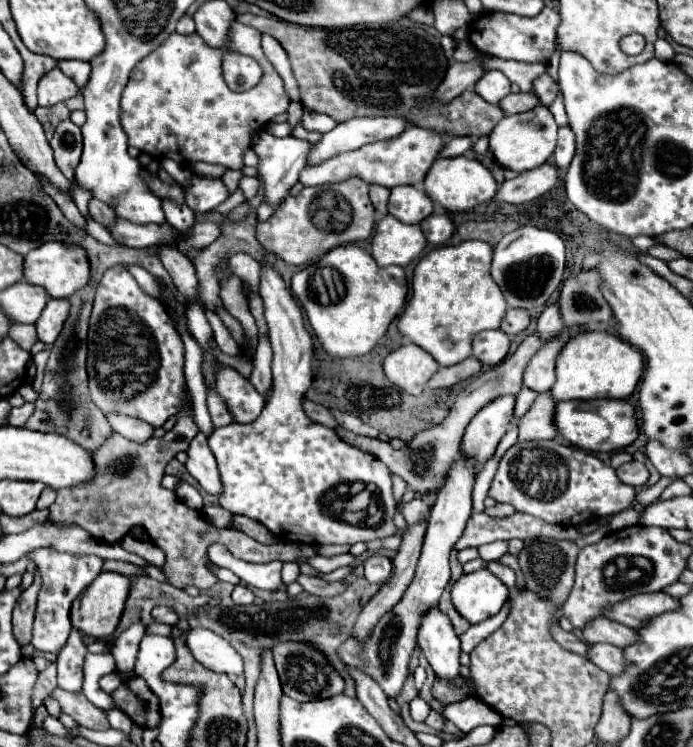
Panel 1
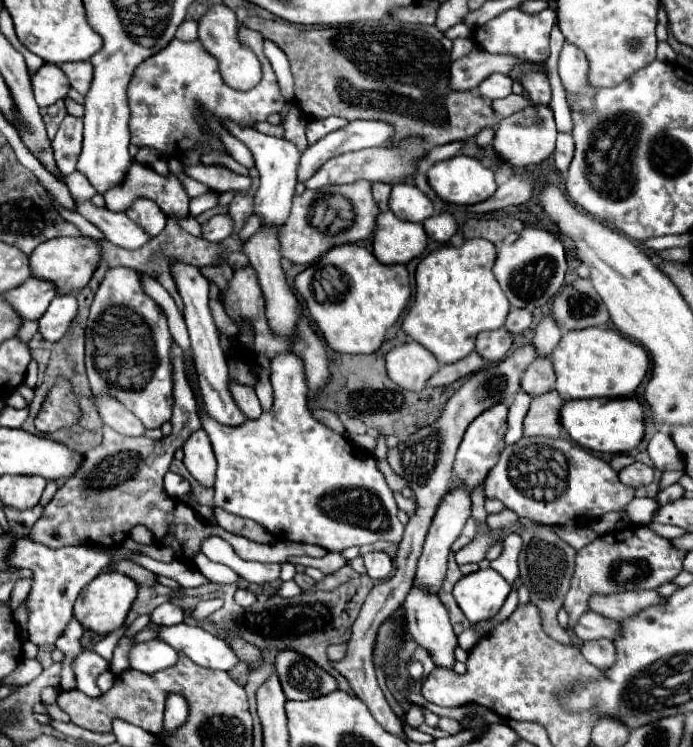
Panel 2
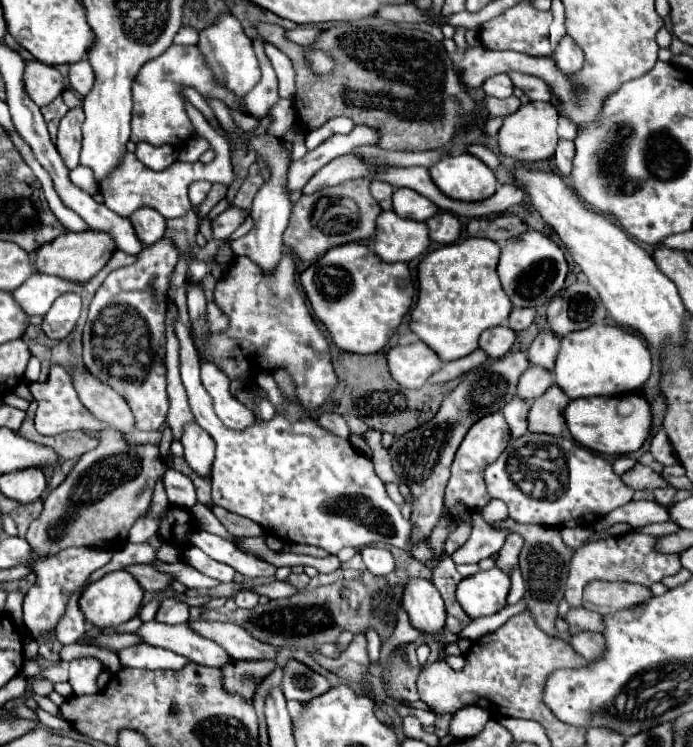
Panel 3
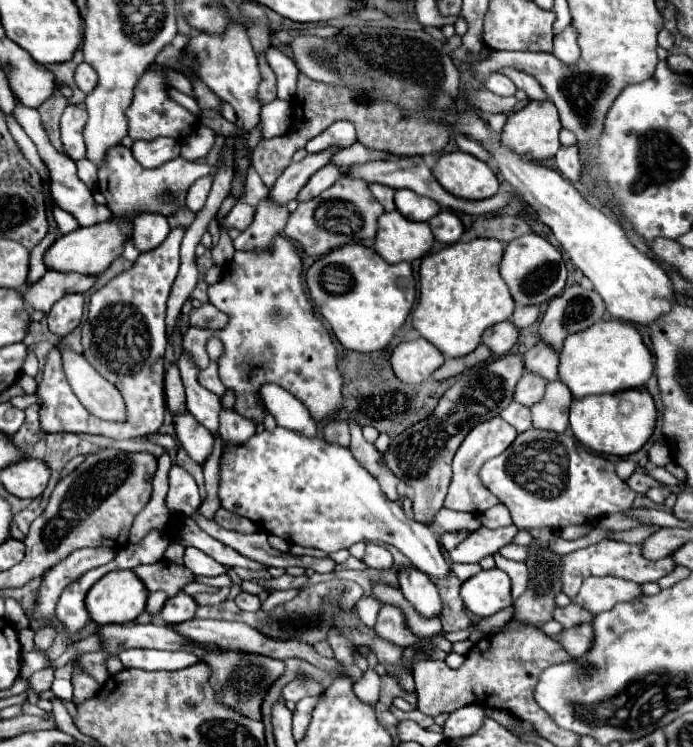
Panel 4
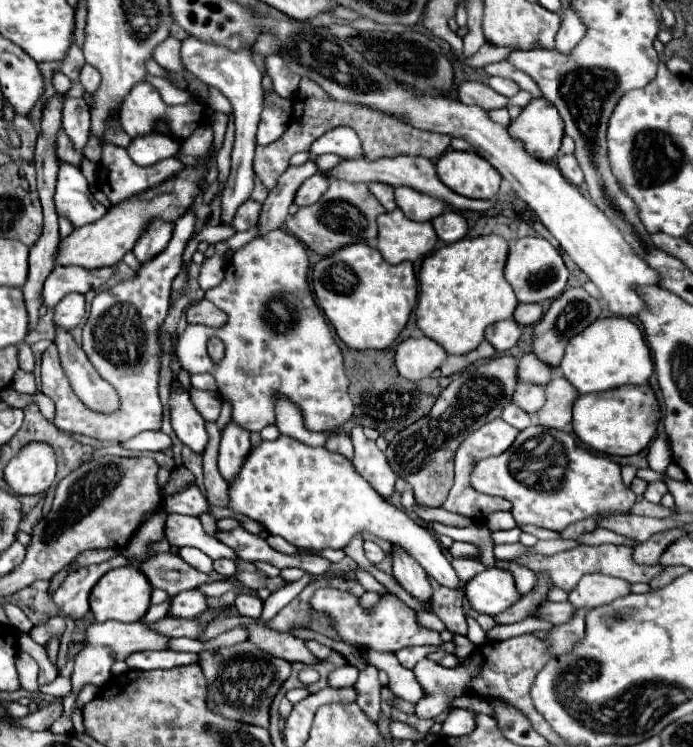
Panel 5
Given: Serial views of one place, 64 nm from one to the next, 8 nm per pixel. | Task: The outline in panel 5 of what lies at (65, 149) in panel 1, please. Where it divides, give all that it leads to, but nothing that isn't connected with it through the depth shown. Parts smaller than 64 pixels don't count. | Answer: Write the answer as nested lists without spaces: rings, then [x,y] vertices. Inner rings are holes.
[[[66,96],[62,126],[64,126],[64,132],[70,136],[70,140],[74,142],[76,150],[82,152],[90,134],[90,110],[82,98]]]

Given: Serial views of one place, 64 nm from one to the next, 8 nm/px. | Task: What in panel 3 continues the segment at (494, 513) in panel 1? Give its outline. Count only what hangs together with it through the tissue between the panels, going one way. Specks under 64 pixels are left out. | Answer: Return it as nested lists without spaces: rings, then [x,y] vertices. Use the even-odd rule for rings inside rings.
[[[512,518],[504,520],[502,524],[494,524],[496,528],[508,528],[512,532],[518,532],[524,536],[524,548],[520,554],[520,570],[526,580],[526,610],[532,614],[534,622],[548,634],[558,636],[554,630],[556,622],[556,608],[560,598],[564,598],[564,584],[568,576],[568,564],[572,558],[572,550],[562,542],[560,532],[556,528],[544,528],[544,526],[532,526],[532,524],[516,524]]]

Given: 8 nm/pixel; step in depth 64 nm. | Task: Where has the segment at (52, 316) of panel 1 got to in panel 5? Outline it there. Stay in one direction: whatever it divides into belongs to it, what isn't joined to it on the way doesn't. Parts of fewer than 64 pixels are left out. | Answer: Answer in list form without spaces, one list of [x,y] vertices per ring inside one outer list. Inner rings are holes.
[[[68,294],[64,296],[58,306],[54,308],[54,324],[72,330],[80,324],[80,320],[86,314],[86,302],[82,294]]]

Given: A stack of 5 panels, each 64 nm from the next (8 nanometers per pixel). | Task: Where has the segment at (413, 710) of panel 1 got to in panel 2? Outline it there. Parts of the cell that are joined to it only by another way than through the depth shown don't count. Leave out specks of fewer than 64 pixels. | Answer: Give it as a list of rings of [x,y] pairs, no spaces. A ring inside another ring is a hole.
[[[412,704],[412,708],[406,712],[406,724],[410,726],[410,728],[418,728],[422,722],[424,722],[424,718],[422,718],[422,712],[420,712],[420,706],[416,706],[416,704]]]

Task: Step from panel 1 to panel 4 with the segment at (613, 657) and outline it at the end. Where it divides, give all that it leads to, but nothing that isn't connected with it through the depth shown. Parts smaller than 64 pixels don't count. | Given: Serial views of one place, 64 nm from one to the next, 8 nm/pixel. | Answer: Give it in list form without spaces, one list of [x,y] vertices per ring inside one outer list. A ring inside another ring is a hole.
[[[578,624],[576,628],[566,628],[560,632],[558,642],[570,656],[580,656],[592,646],[592,628],[590,624]]]

